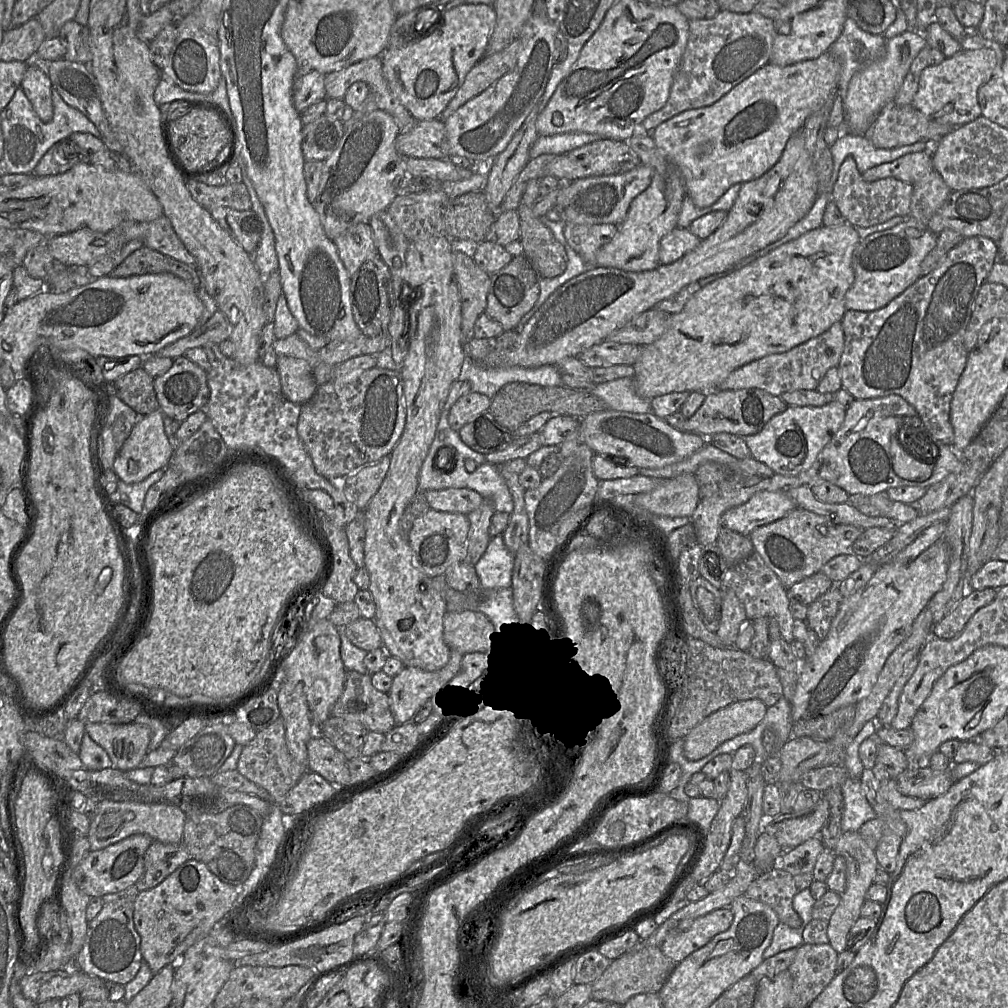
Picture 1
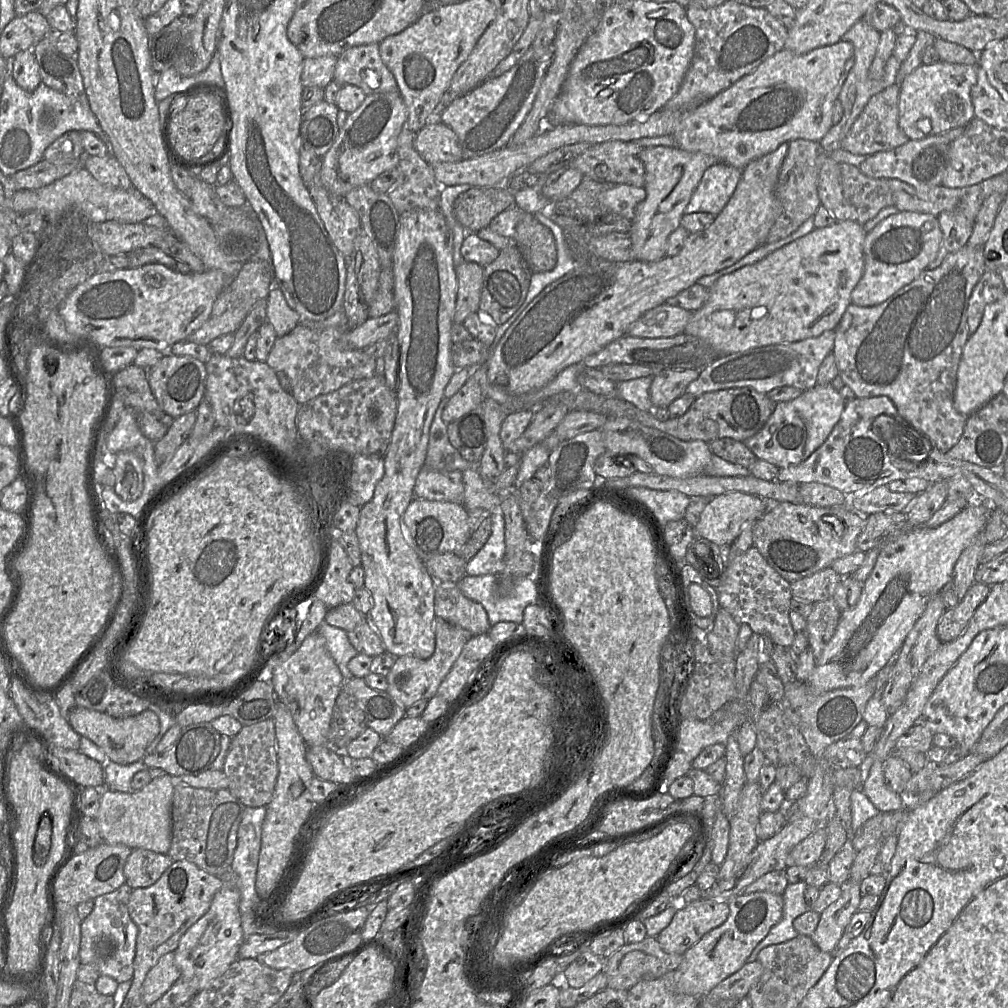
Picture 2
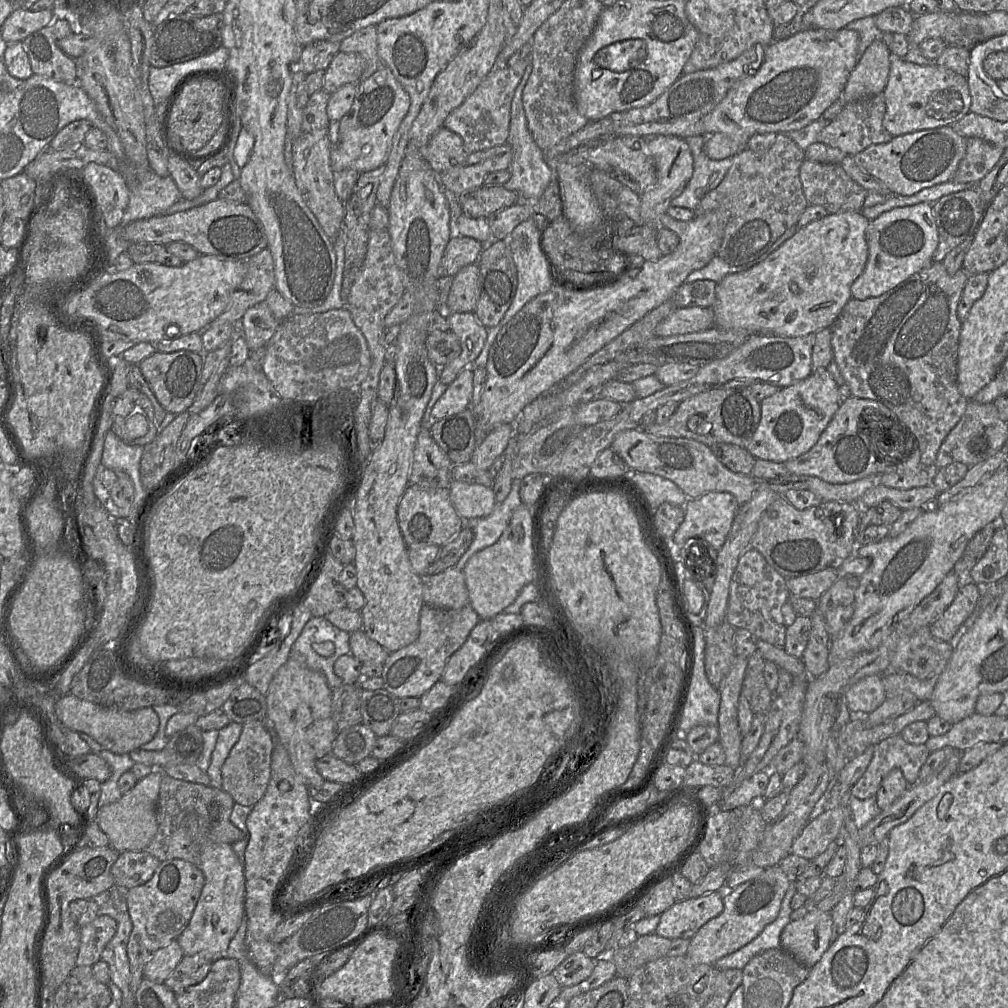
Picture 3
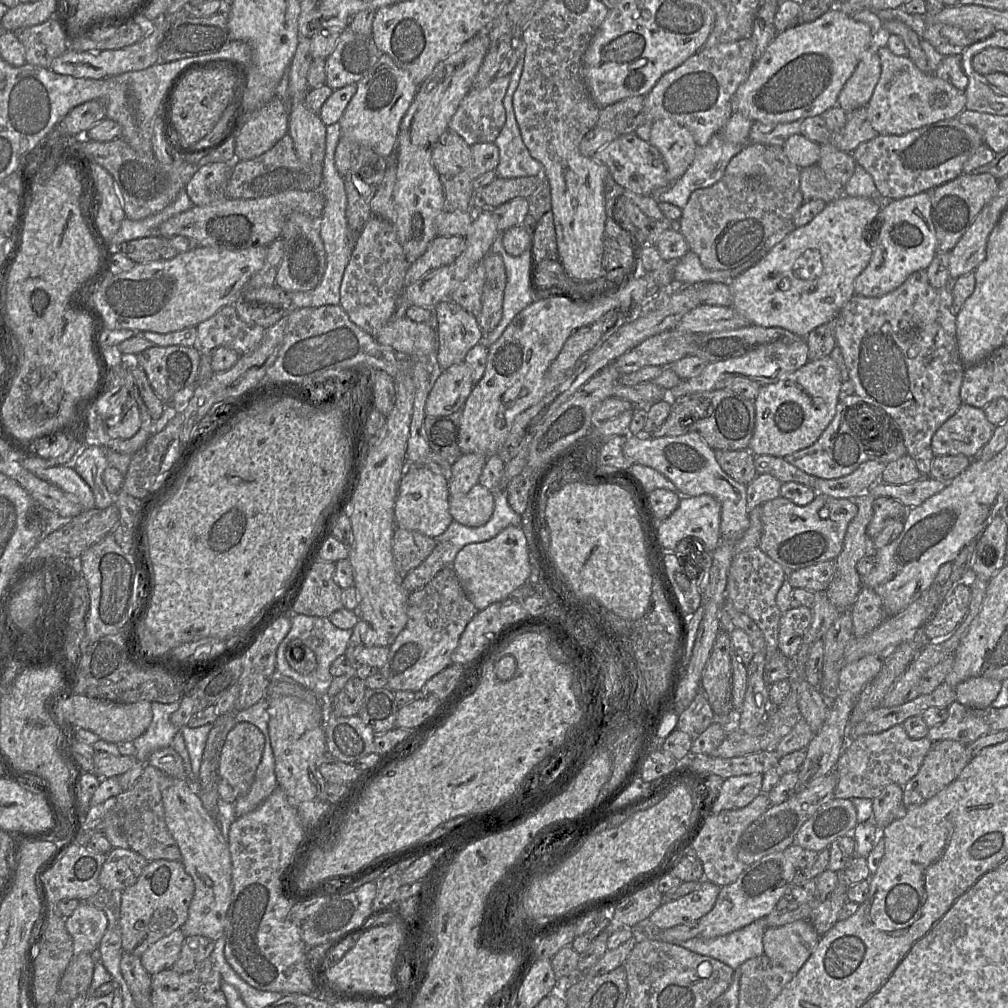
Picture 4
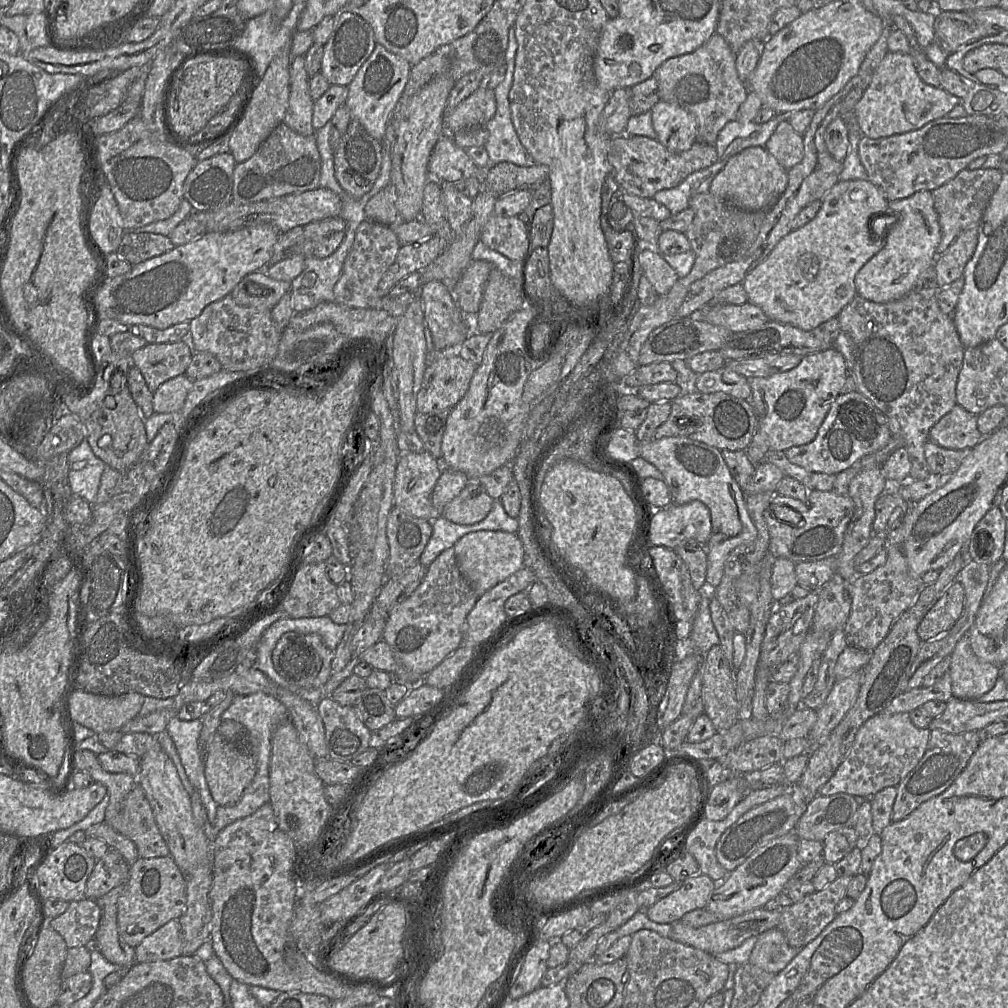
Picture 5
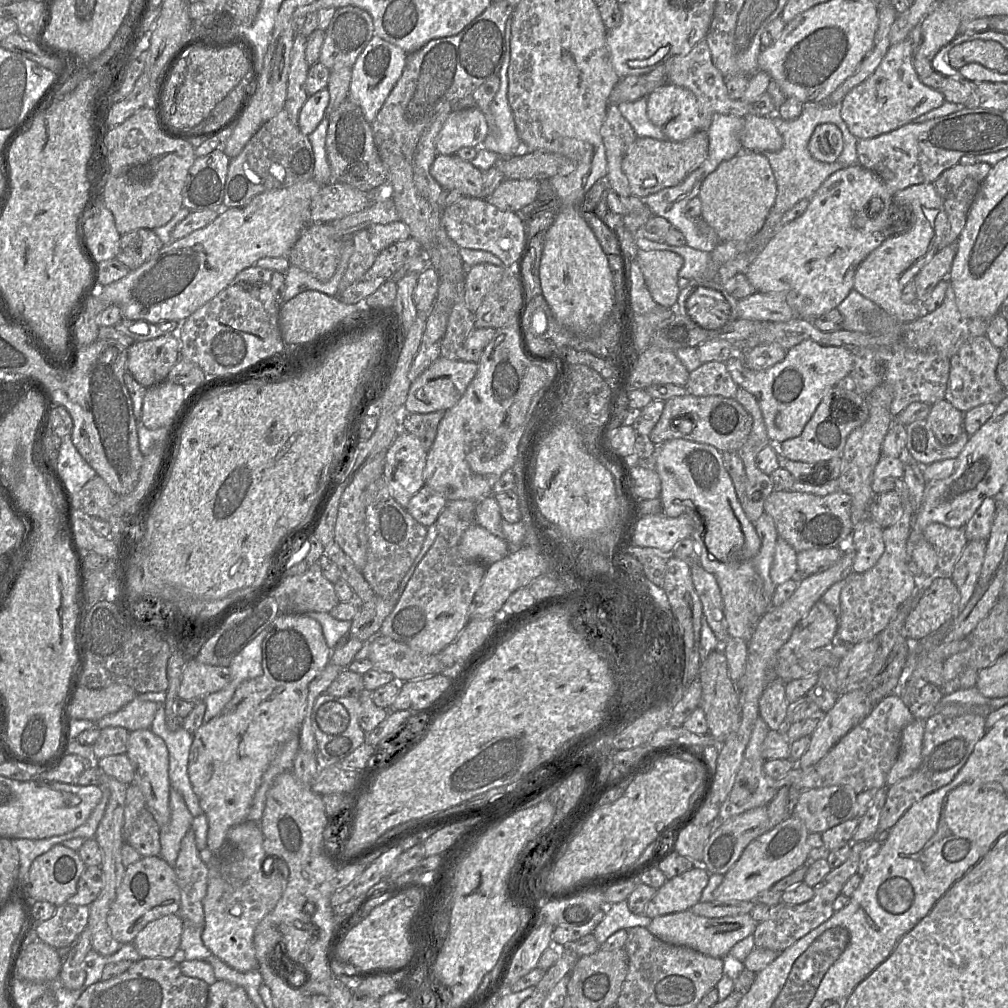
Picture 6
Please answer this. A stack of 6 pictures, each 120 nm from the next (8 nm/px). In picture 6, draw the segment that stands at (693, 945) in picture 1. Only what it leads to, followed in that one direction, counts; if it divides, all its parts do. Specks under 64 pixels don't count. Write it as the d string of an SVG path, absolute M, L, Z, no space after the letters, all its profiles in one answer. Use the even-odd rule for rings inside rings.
M701 864L667 881L657 889L645 909L651 919L690 910L701 902L703 889L707 886L710 873Z

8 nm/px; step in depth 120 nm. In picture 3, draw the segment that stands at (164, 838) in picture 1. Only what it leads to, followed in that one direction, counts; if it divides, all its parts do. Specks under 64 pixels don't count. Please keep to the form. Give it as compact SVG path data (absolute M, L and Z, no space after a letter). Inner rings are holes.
M156 770L138 780L135 786L114 803L98 809L95 822L107 835L110 846L116 851L145 851L157 832L156 804L159 796L162 771Z

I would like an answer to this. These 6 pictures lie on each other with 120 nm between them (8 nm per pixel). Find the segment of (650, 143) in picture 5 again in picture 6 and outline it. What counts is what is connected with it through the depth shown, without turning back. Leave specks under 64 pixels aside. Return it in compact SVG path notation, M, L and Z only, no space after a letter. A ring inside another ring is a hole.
M698 131L680 142L637 137L628 148L621 167L631 193L644 198L661 189L679 185L690 173L701 166L708 156L708 151L709 139L706 131Z

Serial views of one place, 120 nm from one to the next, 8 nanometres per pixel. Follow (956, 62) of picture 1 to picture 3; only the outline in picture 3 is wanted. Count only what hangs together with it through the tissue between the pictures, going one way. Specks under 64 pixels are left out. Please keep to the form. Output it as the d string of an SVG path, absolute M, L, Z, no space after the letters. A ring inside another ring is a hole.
M891 52L890 72L883 90L886 112L883 127L893 137L922 130L952 126L970 112L971 96L967 77L935 63L918 65Z

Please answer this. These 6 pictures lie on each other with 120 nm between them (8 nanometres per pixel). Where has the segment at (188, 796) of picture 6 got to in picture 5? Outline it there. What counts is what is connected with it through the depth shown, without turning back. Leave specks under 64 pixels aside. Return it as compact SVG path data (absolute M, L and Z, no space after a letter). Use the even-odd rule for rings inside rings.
M174 716L169 720L166 732L175 744L190 783L200 794L209 822L213 823L219 805L212 798L205 779L203 755L199 746L202 727L202 719L184 721Z

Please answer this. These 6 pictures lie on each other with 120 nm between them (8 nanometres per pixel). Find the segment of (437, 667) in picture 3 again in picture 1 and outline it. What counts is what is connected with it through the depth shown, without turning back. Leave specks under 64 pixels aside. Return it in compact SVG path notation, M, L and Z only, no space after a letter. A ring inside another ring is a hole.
M451 650L447 664L436 671L425 671L405 666L393 677L390 691L390 707L396 724L412 720L418 708L436 695L459 671L463 655Z

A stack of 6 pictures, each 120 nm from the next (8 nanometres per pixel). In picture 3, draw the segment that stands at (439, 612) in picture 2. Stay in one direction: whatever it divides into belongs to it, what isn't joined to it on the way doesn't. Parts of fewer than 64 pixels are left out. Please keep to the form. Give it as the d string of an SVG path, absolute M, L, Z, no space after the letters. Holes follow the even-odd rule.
M454 566L441 573L421 577L425 604L441 609L459 609L469 605L463 570Z

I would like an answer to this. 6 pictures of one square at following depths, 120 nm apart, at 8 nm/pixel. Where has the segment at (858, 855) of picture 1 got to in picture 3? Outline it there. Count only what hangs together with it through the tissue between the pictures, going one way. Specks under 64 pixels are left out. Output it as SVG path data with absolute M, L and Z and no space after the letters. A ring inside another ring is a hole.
M813 910L799 920L791 920L780 936L780 948L807 968L814 966L832 942L830 912Z

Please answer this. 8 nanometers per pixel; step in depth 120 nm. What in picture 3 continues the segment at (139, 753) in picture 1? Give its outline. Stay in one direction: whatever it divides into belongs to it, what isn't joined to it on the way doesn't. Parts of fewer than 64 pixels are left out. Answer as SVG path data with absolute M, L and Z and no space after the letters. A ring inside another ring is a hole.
M72 694L57 696L55 714L63 725L95 739L104 749L115 754L128 754L151 741L159 728L159 717L152 707L121 710L77 698Z

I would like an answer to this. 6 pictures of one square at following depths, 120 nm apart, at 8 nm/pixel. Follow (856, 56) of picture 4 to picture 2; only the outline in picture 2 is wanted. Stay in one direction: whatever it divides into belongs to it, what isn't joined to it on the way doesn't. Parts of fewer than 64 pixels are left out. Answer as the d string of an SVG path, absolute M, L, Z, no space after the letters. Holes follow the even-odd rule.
M840 40L805 54L796 54L784 48L712 99L688 110L671 134L675 146L688 152L713 156L717 162L742 170L749 162L773 152L784 142L798 138L819 142L833 125L833 104L853 64L854 47L848 41Z

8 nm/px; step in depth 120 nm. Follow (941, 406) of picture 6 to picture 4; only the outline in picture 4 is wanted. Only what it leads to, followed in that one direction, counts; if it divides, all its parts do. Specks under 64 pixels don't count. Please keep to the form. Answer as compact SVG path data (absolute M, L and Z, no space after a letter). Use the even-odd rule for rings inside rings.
M962 403L934 433L933 454L935 457L965 455L974 459L991 439L995 427L987 420L984 409Z

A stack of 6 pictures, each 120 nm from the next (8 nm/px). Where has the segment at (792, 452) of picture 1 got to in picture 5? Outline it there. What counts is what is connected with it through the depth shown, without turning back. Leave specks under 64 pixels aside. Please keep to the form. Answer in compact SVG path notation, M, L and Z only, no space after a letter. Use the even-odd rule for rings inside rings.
M833 346L803 356L799 365L789 371L749 378L750 401L758 417L758 429L769 448L785 451L813 441L846 378L846 361Z

